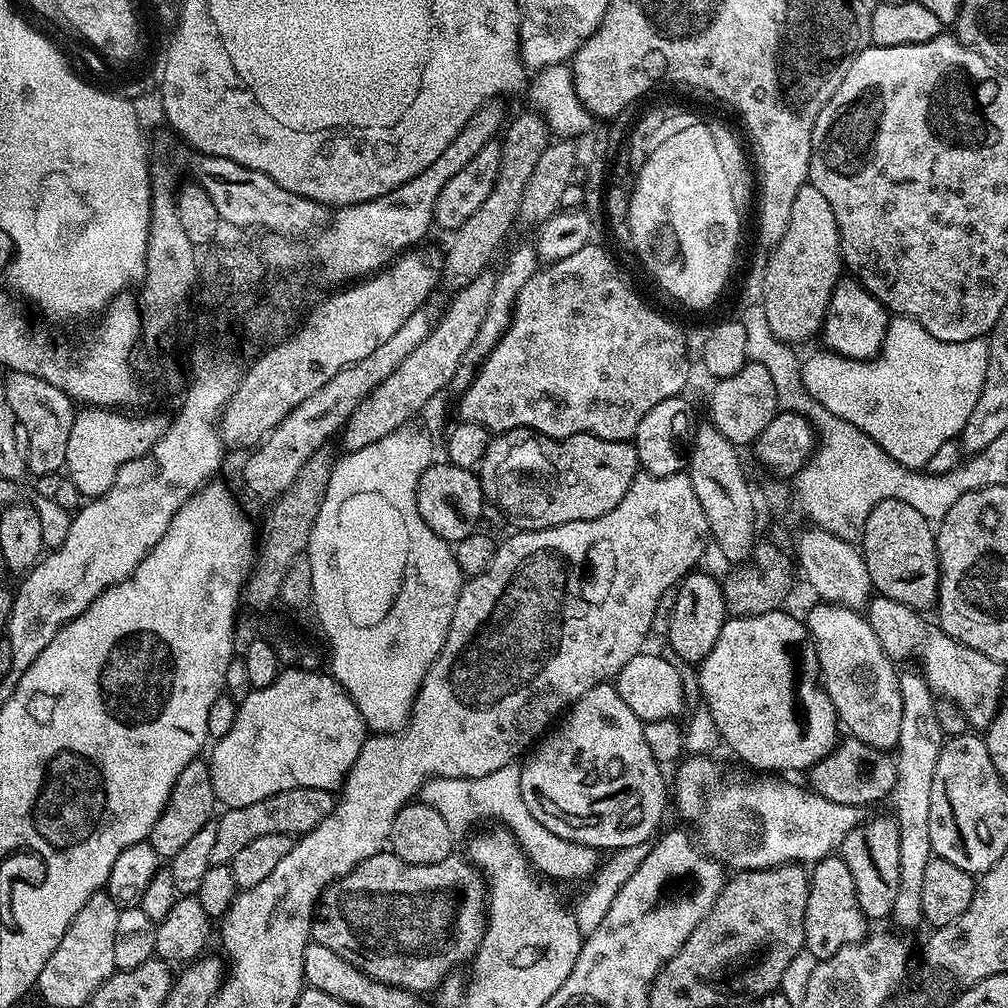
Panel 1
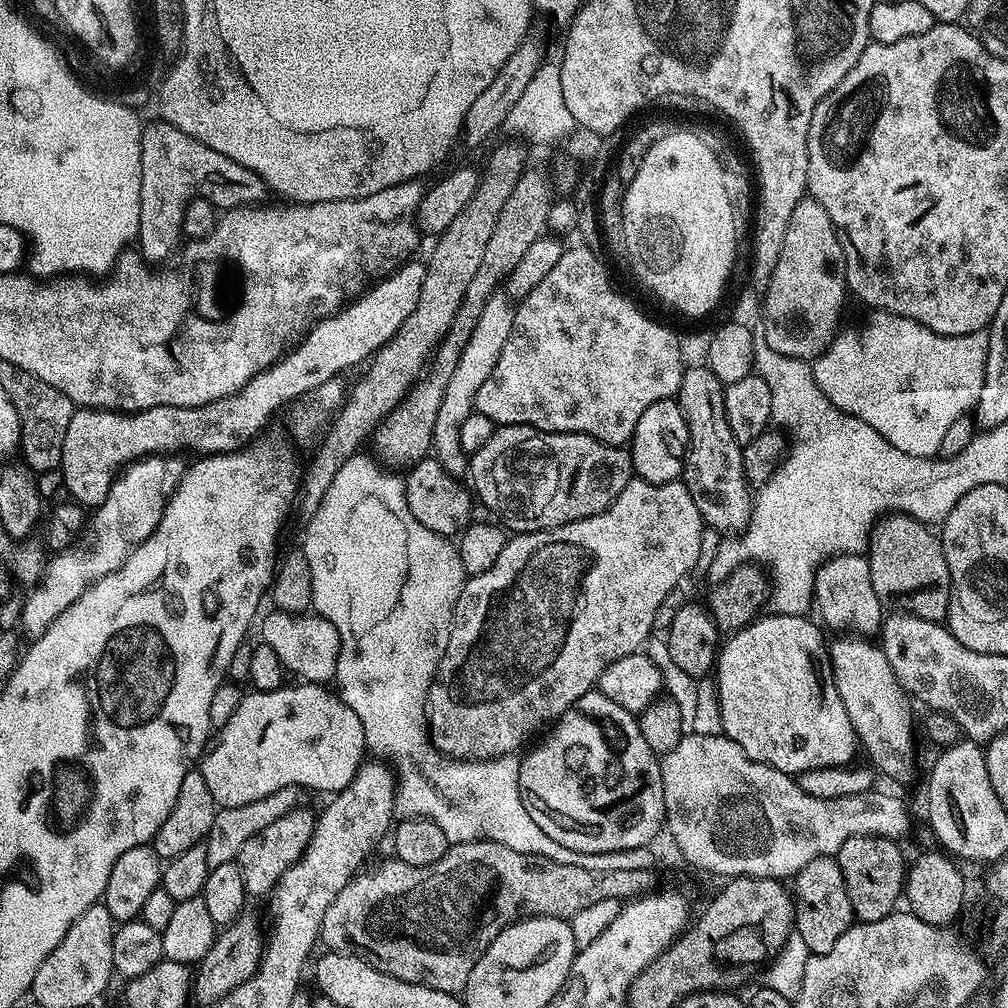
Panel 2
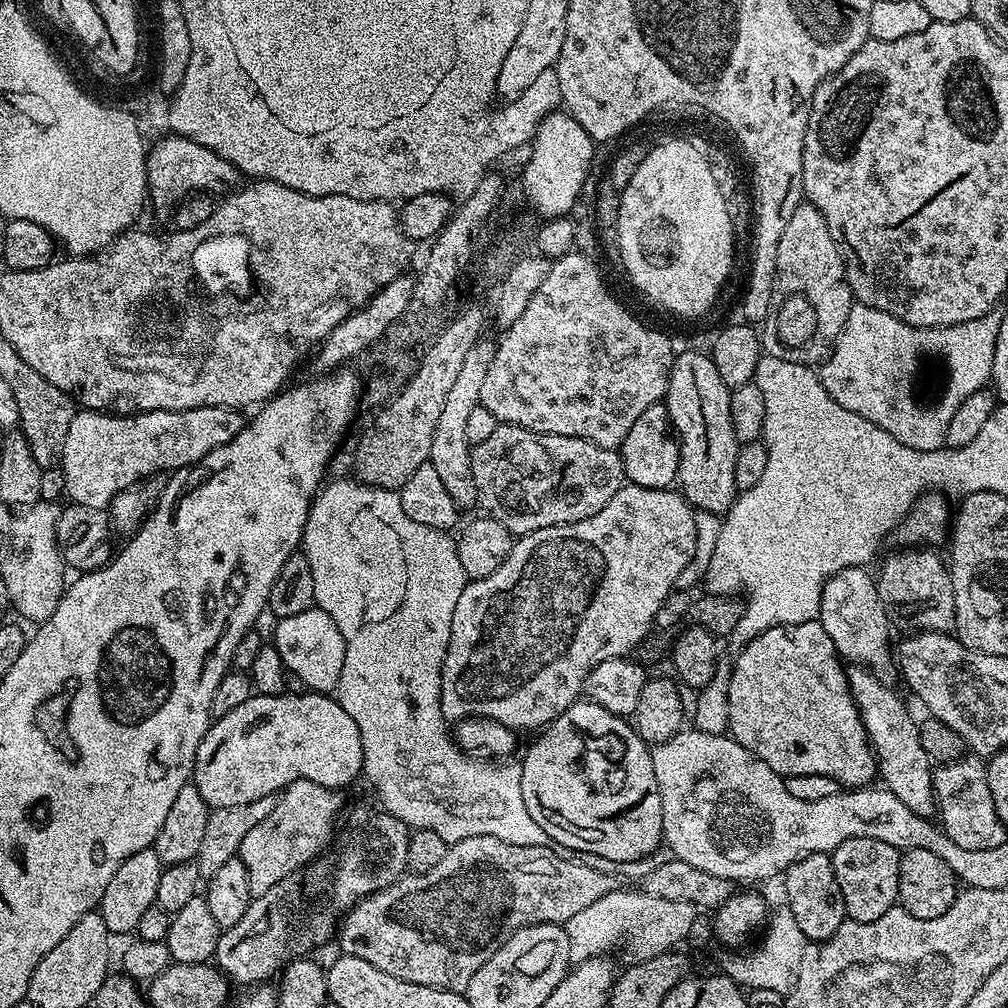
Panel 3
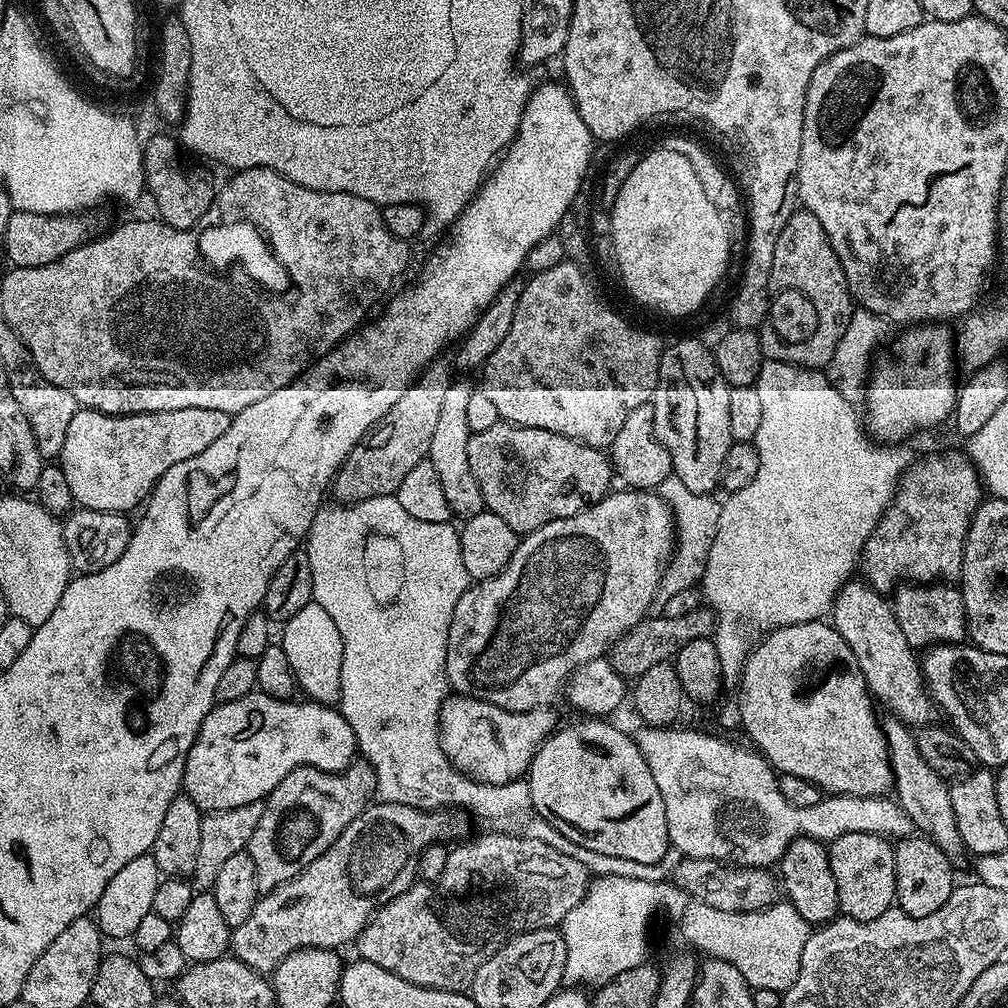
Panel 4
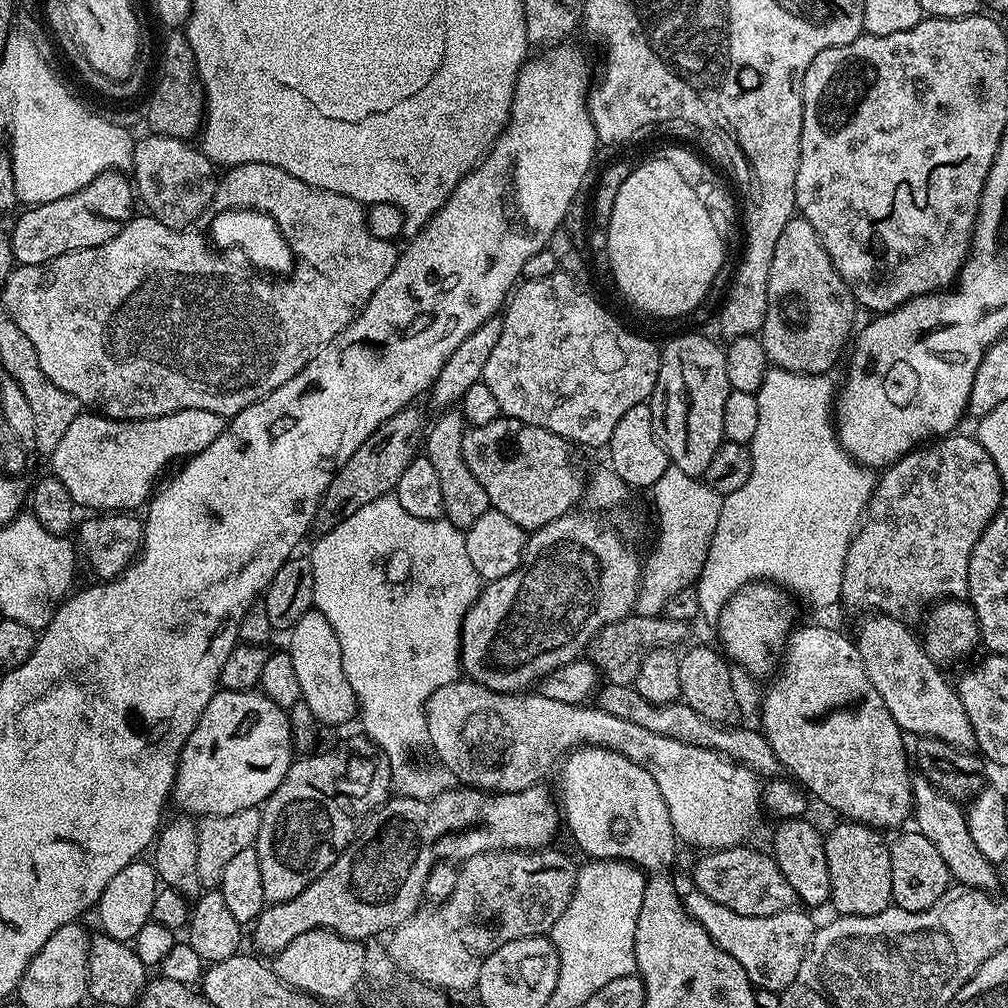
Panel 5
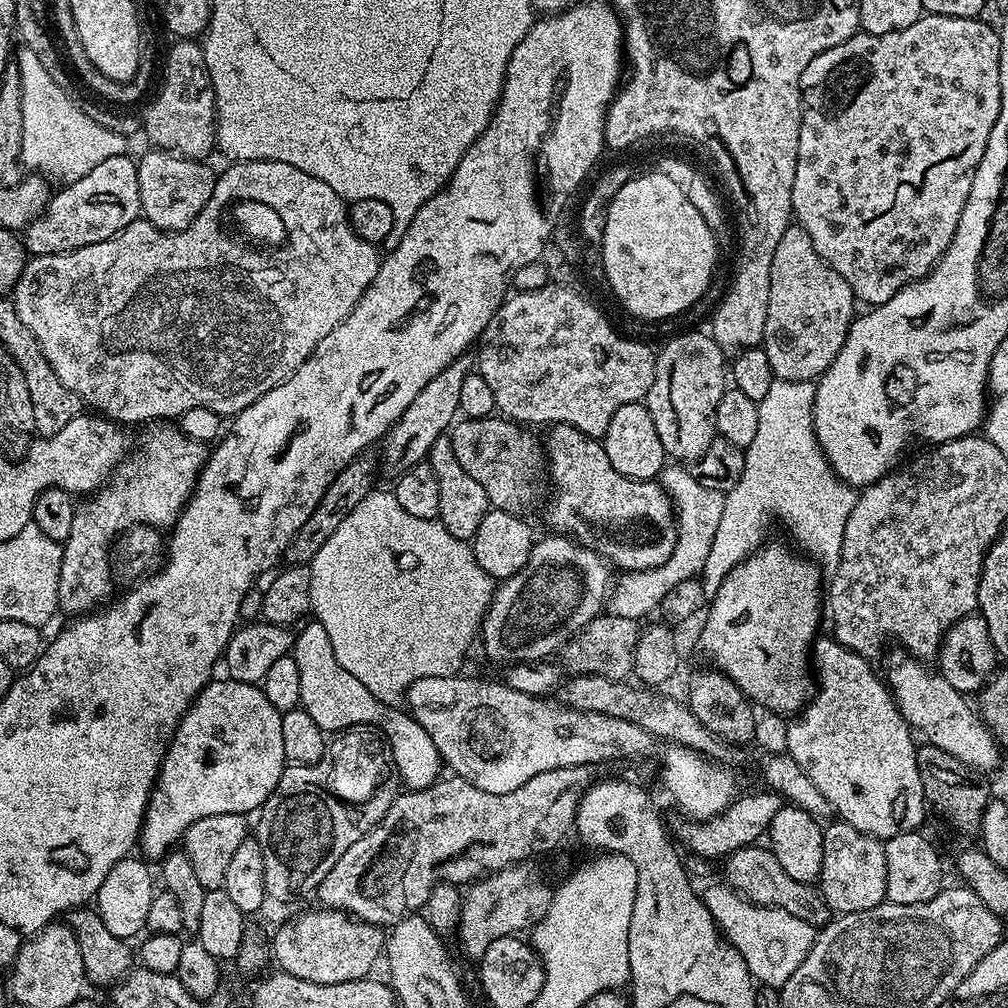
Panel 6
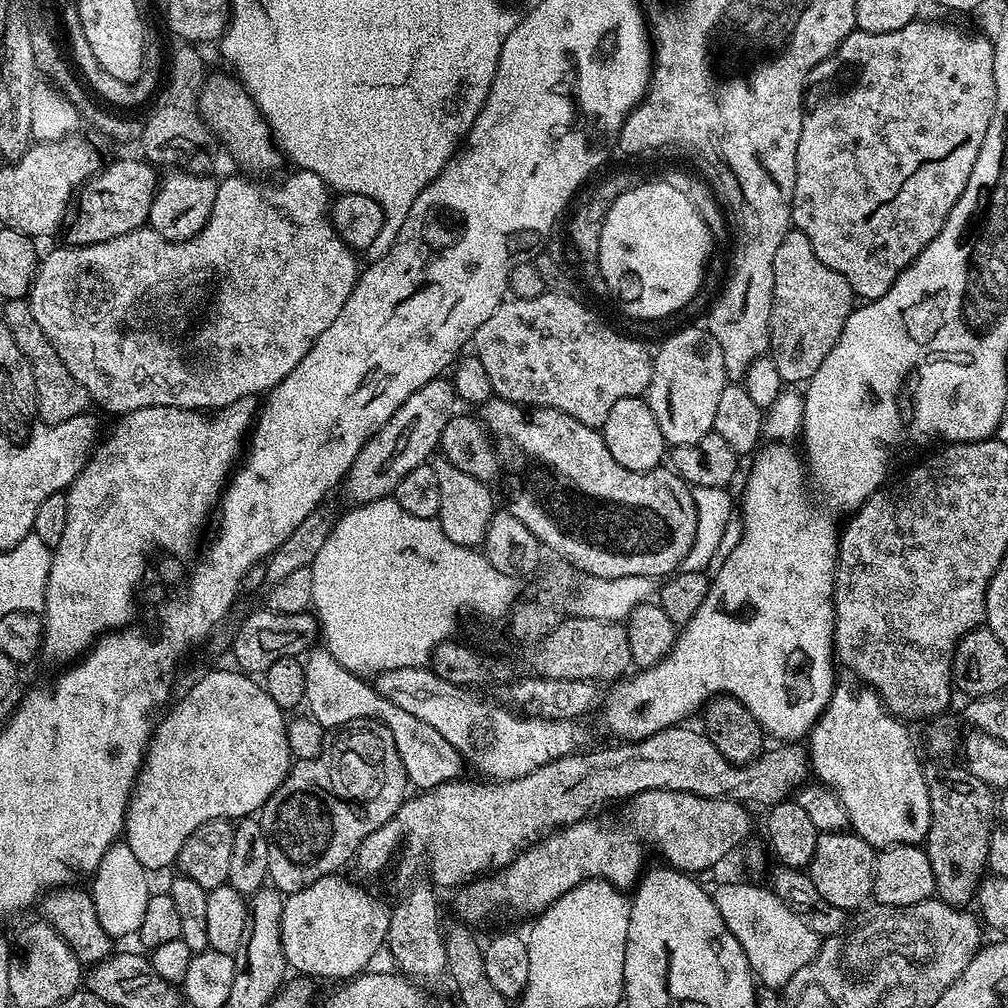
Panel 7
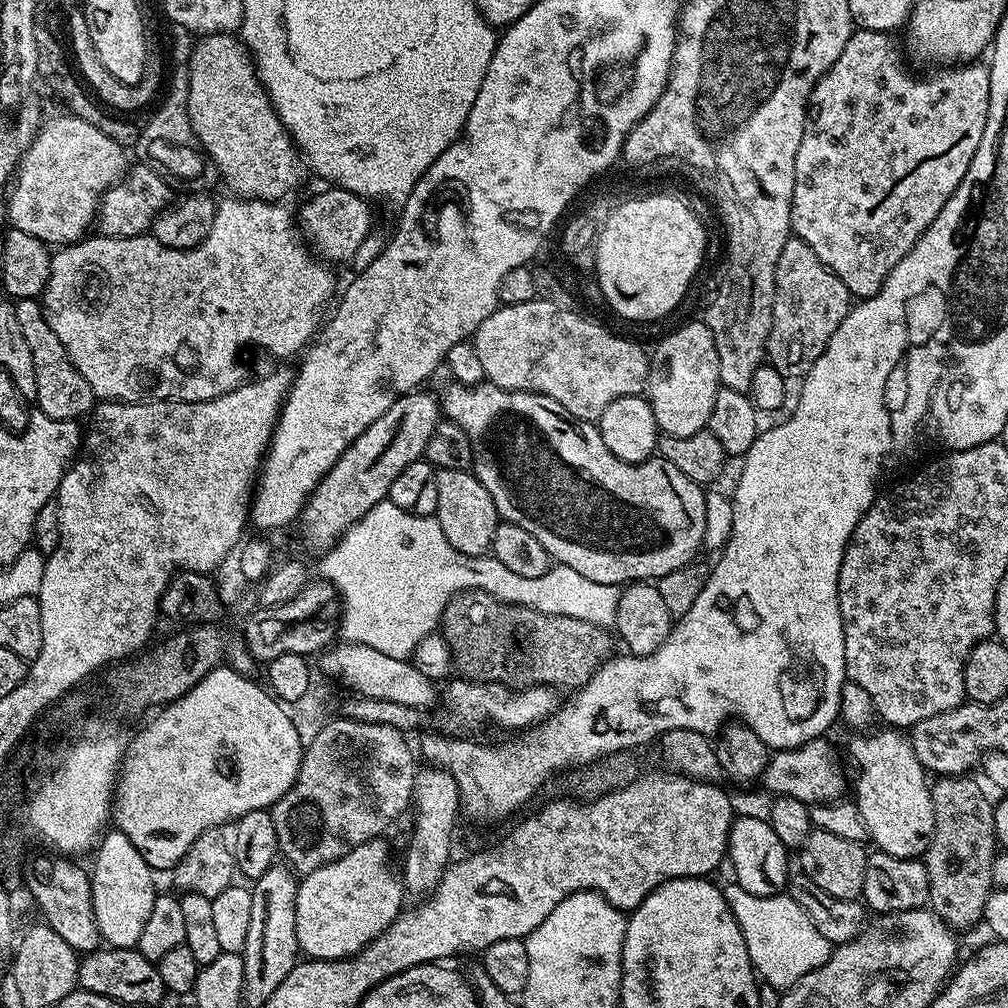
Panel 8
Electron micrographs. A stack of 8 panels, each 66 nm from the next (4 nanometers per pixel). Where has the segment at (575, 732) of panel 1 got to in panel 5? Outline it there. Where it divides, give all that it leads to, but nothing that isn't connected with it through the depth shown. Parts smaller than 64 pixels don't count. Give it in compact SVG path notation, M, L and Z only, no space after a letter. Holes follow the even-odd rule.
M591 746L572 749L563 757L559 768L555 776L557 775L556 780L560 783L558 800L562 805L562 820L563 823L568 823L568 828L572 831L573 838L580 843L585 857L627 862L648 874L664 872L671 866L672 859L676 856L676 848L678 849L676 831L670 822L670 810L666 810L662 790L658 790L658 782L650 778L645 768L630 762L630 758L614 750Z

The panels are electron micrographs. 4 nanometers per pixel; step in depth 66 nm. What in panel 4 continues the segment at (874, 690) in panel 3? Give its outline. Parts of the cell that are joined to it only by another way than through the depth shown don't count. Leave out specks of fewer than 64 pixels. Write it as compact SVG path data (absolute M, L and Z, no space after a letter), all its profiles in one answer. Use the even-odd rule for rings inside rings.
M888 718L883 721L882 727L888 743L894 796L900 809L912 819L913 829L917 833L933 840L949 857L956 858L956 855L962 852L962 845L954 822L954 806L948 794L949 785L945 777L932 769L930 762L926 762L922 754L918 754L916 733L909 725L901 720Z

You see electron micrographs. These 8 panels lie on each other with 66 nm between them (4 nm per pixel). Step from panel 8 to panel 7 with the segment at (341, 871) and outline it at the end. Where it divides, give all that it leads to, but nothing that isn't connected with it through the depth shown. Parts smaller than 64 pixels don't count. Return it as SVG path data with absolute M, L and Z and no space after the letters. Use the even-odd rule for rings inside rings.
M333 874L318 878L310 886L291 893L284 902L282 920L282 948L286 954L286 962L293 973L304 978L317 978L347 982L354 976L361 975L369 967L368 964L376 956L376 951L385 947L390 918L392 913L389 905L375 900L364 888L343 880L343 875Z

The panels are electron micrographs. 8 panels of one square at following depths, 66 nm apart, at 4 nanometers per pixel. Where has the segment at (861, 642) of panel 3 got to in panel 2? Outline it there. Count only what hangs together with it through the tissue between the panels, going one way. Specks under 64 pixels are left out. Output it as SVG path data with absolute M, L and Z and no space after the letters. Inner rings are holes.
M867 555L831 556L829 560L825 560L816 569L816 577L814 578L814 586L812 587L812 598L815 611L820 611L821 618L819 617L819 619L825 625L828 623L832 628L844 628L840 630L847 630L849 633L861 638L872 638L879 633L880 626L884 623L886 609L880 603L878 594L874 594L874 582L870 582L870 566L868 565Z

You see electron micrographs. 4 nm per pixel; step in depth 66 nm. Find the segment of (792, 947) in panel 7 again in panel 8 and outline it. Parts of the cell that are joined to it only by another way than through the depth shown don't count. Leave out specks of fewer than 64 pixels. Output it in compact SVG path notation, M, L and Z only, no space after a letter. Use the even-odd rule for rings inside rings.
M729 882L722 888L726 902L742 930L742 938L746 938L746 950L750 954L750 962L756 969L761 981L775 988L787 990L810 970L818 970L832 957L833 945L810 922L806 910L794 902L787 894L772 896L755 896L747 893L739 884Z

